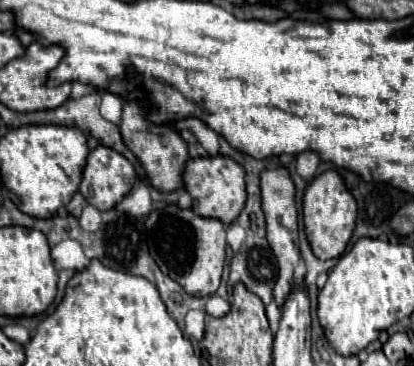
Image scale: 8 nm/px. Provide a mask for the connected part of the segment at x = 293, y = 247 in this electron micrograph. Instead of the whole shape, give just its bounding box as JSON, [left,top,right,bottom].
[261,166,299,304]

